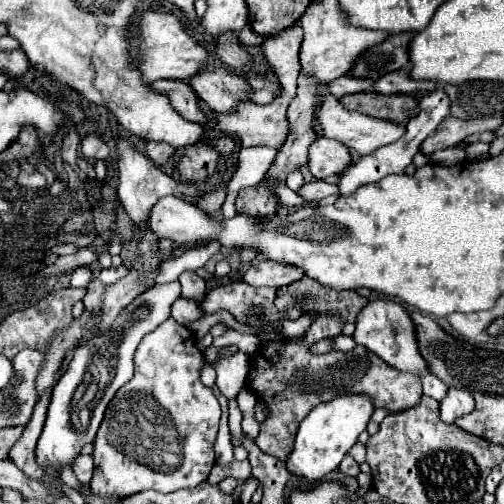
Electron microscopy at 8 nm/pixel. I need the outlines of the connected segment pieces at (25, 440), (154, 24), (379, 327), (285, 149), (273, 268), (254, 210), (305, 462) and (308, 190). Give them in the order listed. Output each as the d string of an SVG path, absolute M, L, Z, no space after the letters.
M50 391L42 393L42 397L34 409L32 419L28 421L22 437L10 449L10 455L8 455L8 459L14 461L18 469L22 469L24 473L30 473L32 477L42 477L42 469L38 469L38 465L34 465L34 449L36 449L36 441L38 441L42 427L44 427L44 421L46 421L48 405L50 405Z
M144 11L140 15L140 45L138 45L138 69L142 73L144 83L152 83L156 79L188 79L198 73L198 69L206 69L210 63L210 55L204 45L198 45L190 33L186 33L186 25L170 13Z
M372 299L360 311L358 321L356 321L356 331L354 331L352 337L354 337L354 341L358 345L364 345L372 353L376 353L390 367L394 367L398 371L406 371L406 373L416 373L420 377L420 381L422 381L424 395L434 397L436 401L440 401L446 395L448 387L428 371L426 361L418 353L418 345L416 345L416 337L414 337L414 325L410 323L410 315L402 305L398 305L398 303L390 301L390 299Z
M298 77L298 93L288 107L288 139L278 151L272 167L266 173L266 179L286 179L292 169L306 165L308 147L318 139L312 129L314 105L318 105L318 83L308 77Z
M254 261L244 273L242 281L252 287L284 287L298 281L302 273L290 269L290 265L274 265L274 261Z
M266 183L242 189L236 199L238 213L250 213L254 217L272 217L276 213L276 205L278 197Z
M342 395L328 403L316 405L298 425L294 447L286 459L288 473L306 483L320 483L328 473L338 469L348 449L358 441L358 435L366 429L372 413L374 405L366 395Z
M310 181L310 183L304 183L300 189L298 189L298 195L304 199L304 201L320 201L332 193L338 193L338 185L334 183L326 183L326 181Z

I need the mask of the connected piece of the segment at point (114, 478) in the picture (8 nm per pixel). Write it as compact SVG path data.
M168 317L140 341L134 353L134 377L116 391L94 439L94 477L90 481L90 491L94 495L126 499L146 489L172 493L178 489L192 489L208 479L214 467L212 447L222 411L214 391L200 381L200 369L206 365L206 357L196 347L194 337L188 327Z

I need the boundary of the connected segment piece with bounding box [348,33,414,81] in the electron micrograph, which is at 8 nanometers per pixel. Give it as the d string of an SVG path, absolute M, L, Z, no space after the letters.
M414 33L388 35L382 43L360 53L348 75L376 81L390 71L408 69L410 59L406 55L406 45L410 43L412 37L414 37Z

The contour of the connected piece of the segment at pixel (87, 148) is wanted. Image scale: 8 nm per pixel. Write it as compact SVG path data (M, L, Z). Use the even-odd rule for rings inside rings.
M86 133L82 137L80 149L86 159L104 159L108 155L108 145L100 137L96 137L94 133Z

